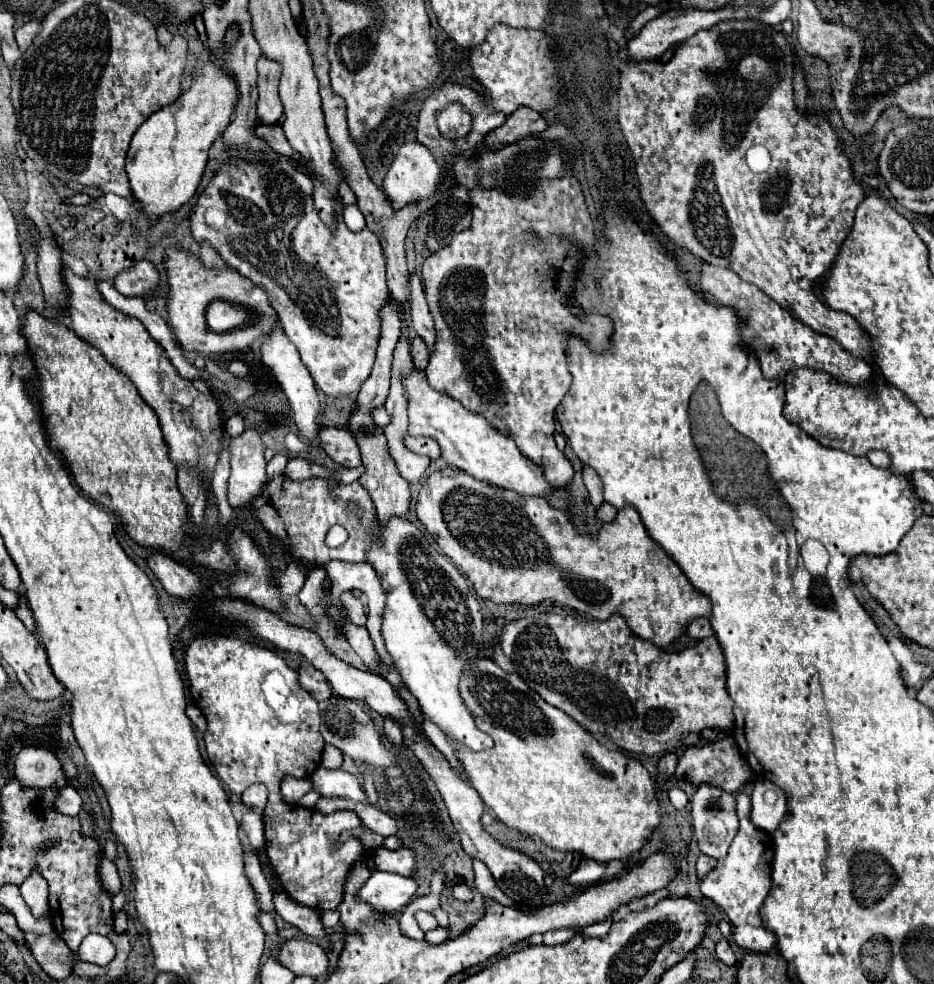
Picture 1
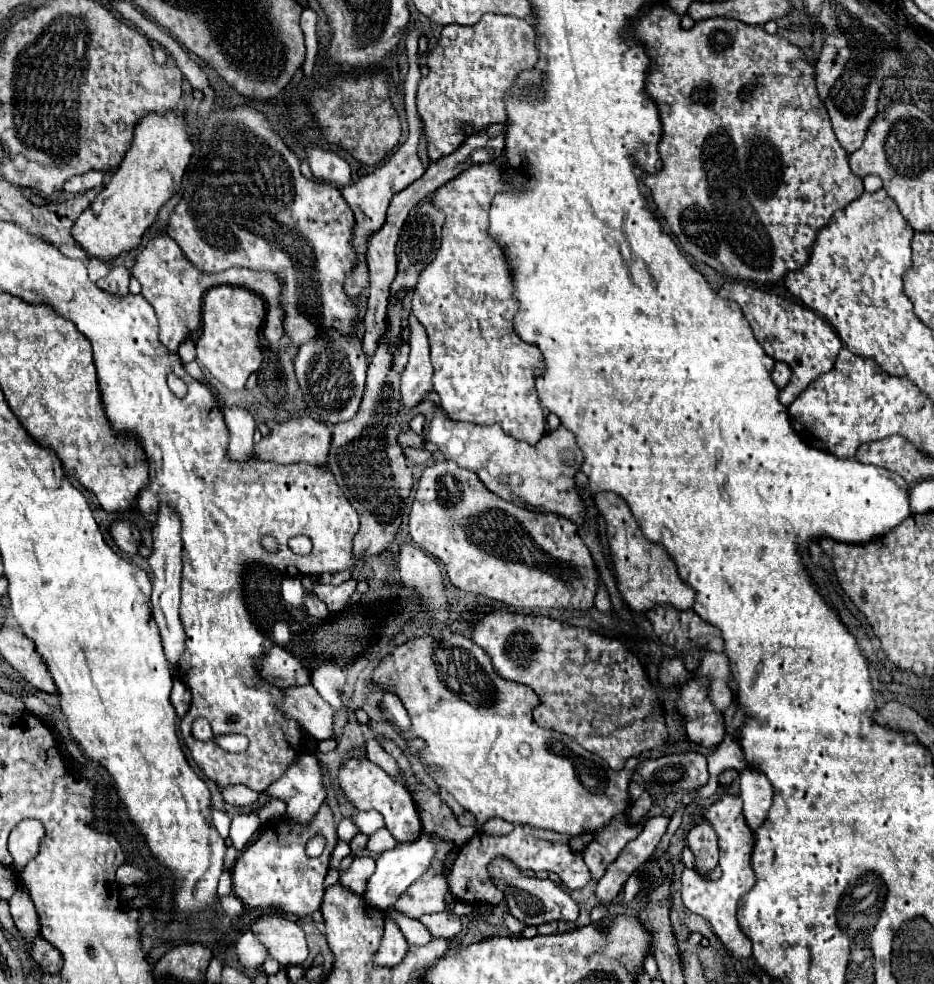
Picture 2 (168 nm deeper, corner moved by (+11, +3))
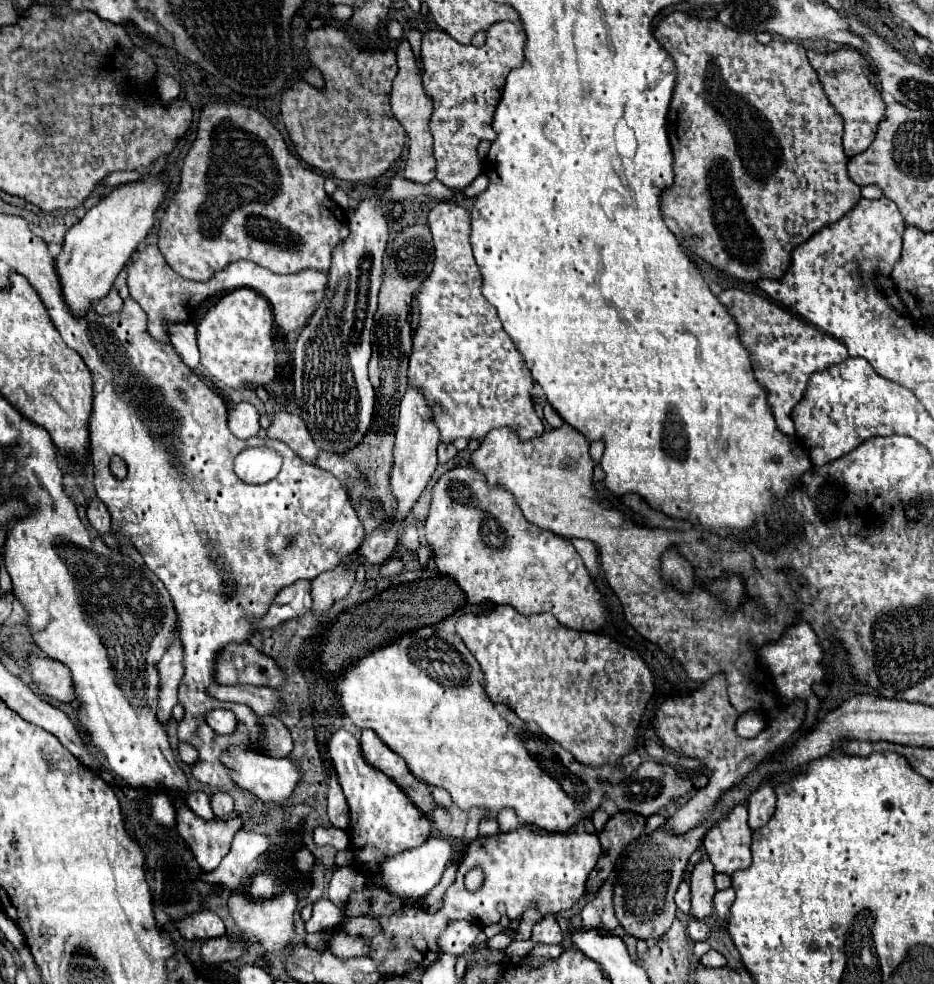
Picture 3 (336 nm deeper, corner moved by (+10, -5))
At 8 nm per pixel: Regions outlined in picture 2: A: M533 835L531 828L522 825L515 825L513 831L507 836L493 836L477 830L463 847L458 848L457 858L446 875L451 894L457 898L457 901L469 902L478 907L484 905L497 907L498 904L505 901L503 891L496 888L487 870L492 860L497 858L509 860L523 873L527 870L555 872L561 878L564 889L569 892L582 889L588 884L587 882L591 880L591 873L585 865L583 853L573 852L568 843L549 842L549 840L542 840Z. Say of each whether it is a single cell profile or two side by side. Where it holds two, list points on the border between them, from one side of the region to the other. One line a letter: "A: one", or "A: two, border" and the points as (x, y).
A: one

